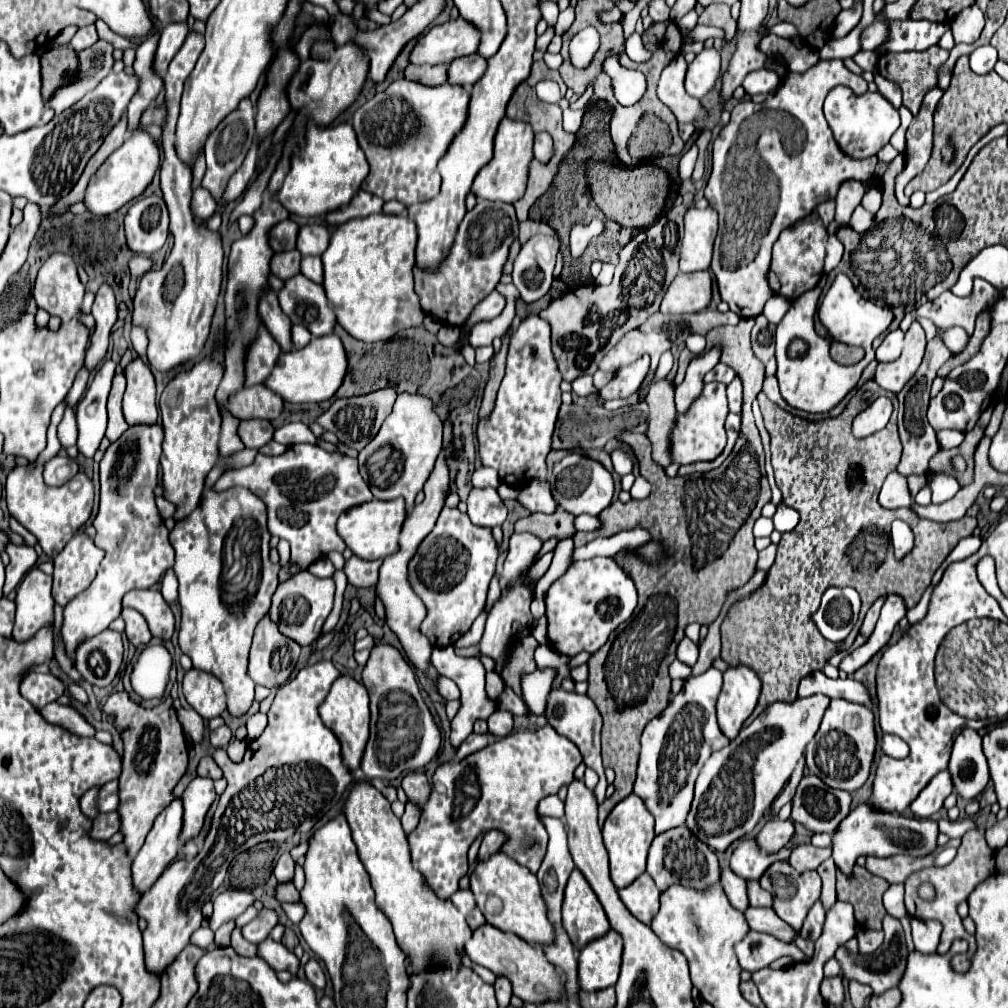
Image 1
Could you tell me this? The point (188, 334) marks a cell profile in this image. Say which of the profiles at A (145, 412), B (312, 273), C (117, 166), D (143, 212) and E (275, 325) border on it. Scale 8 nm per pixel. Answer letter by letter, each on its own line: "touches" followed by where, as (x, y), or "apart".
A: touches (151, 368)
B: apart
C: touches (161, 158)
D: touches (168, 213)
E: apart

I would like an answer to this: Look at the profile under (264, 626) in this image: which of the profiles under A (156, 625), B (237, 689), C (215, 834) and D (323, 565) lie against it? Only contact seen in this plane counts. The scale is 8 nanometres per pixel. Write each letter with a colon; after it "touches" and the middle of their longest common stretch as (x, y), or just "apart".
A: apart
B: touches (247, 666)
C: touches (286, 681)
D: apart

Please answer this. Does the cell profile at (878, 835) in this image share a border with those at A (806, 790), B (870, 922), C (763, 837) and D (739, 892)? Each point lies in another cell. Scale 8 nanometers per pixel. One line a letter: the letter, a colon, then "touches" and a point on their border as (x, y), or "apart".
A: touches (842, 821)
B: touches (844, 874)
C: apart
D: apart

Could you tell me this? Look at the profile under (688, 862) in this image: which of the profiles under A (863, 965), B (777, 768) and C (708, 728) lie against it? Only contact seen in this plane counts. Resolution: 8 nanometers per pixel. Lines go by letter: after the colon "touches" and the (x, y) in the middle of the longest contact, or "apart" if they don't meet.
A: apart
B: touches (699, 838)
C: touches (669, 828)

